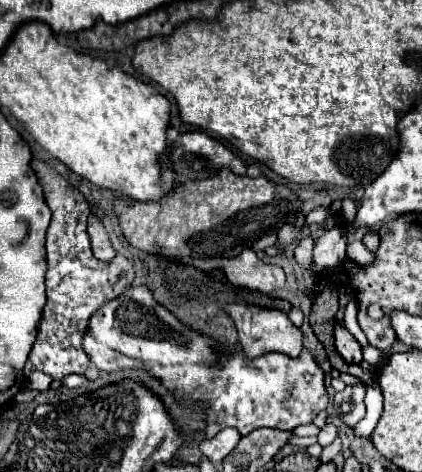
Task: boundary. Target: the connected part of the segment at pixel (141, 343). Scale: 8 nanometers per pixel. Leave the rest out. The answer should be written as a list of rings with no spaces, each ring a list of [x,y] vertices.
[[[130,286],[116,300],[106,302],[102,310],[98,310],[88,324],[84,334],[84,352],[90,362],[102,372],[120,372],[126,368],[146,370],[150,376],[158,378],[164,388],[174,394],[174,400],[186,408],[194,408],[196,404],[206,408],[206,440],[214,438],[224,428],[236,428],[240,436],[246,436],[258,428],[278,428],[278,430],[294,430],[300,424],[310,424],[318,412],[322,412],[328,404],[324,374],[316,364],[316,358],[302,350],[300,358],[290,358],[286,354],[268,352],[250,362],[244,352],[224,352],[214,336],[206,336],[182,320],[178,320],[166,306],[154,300],[148,286]]]

